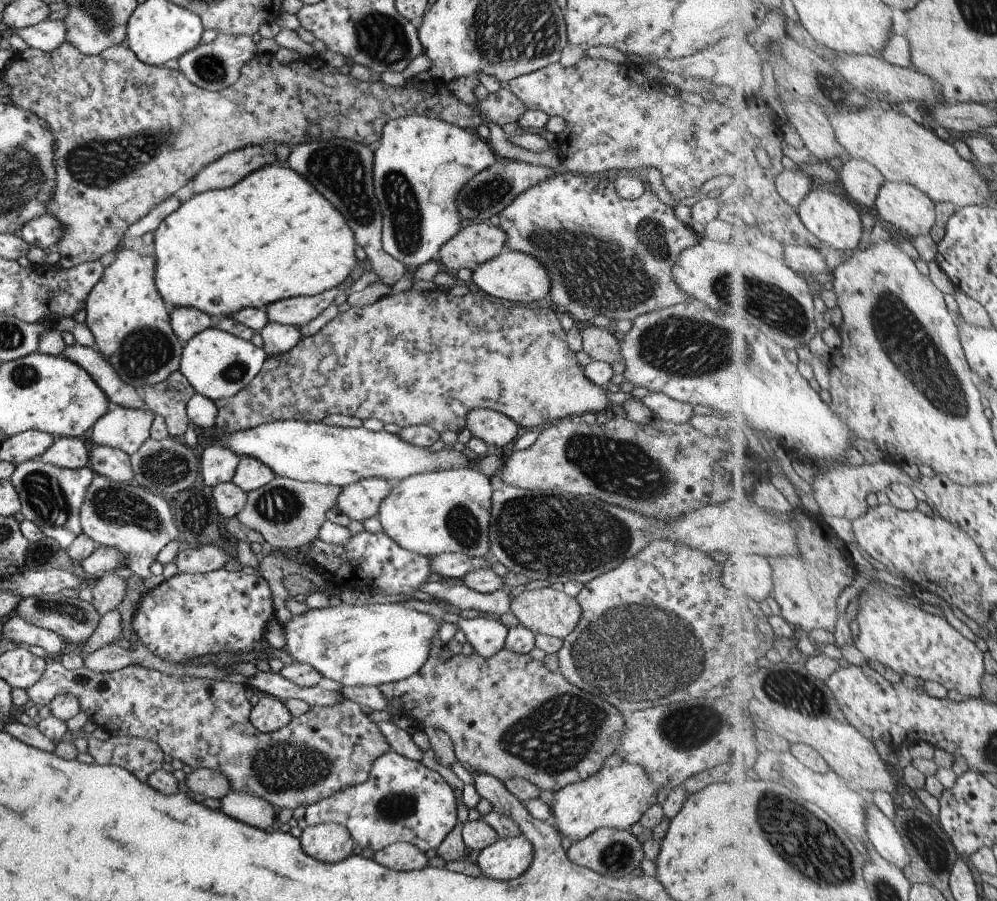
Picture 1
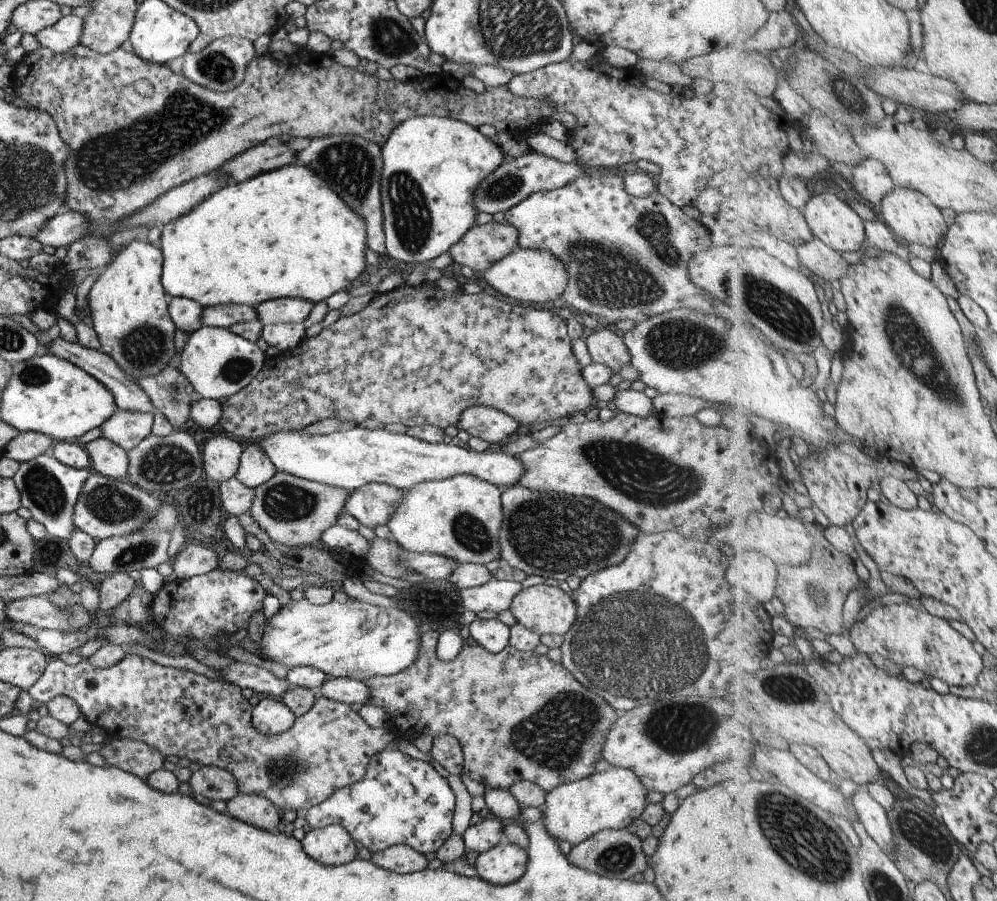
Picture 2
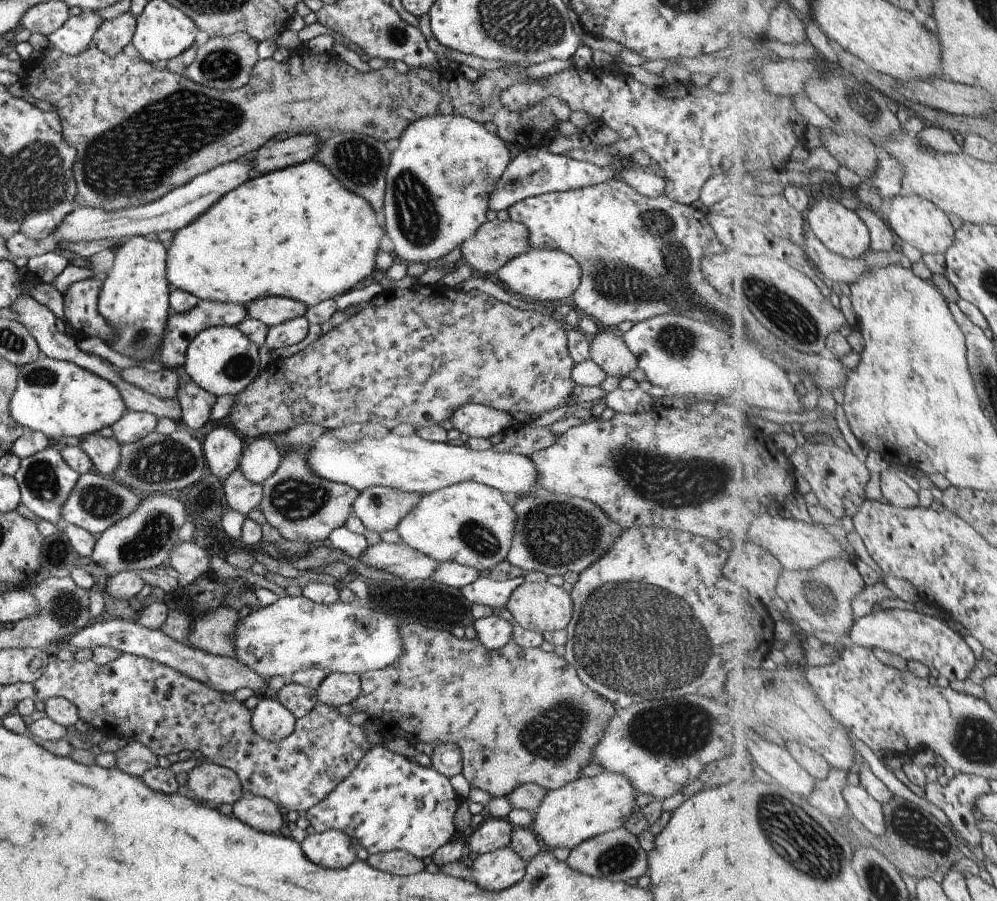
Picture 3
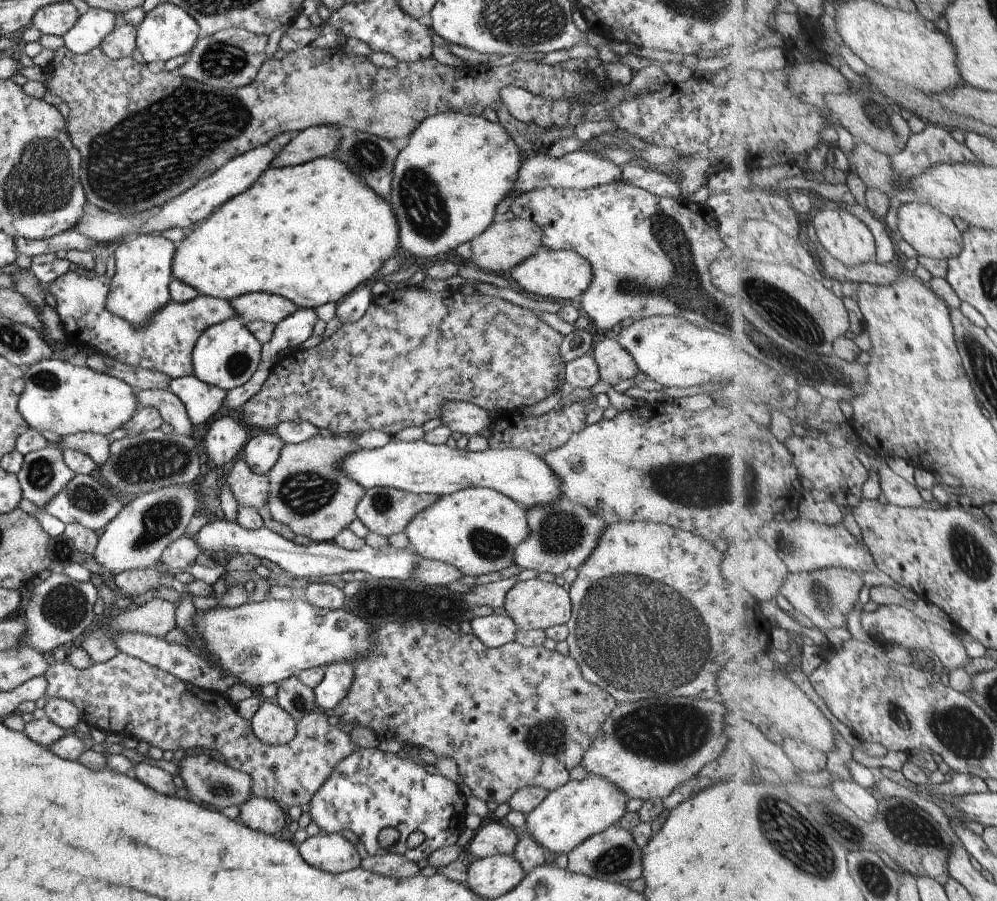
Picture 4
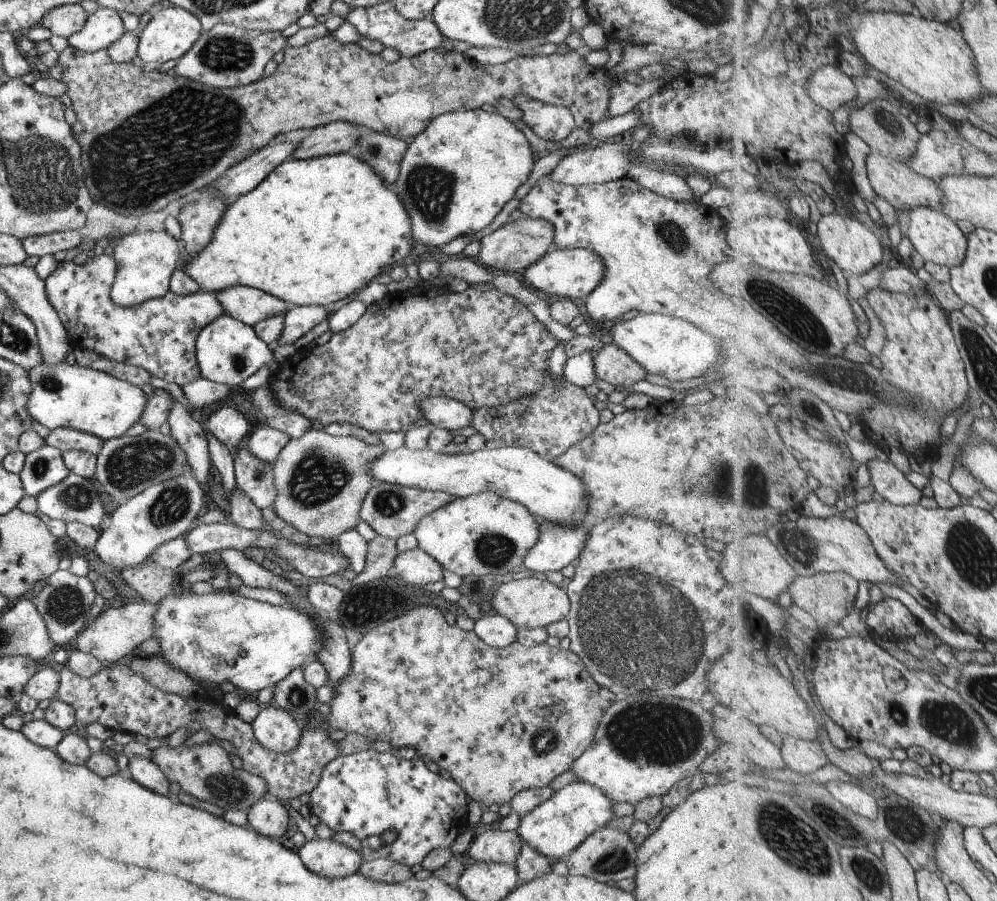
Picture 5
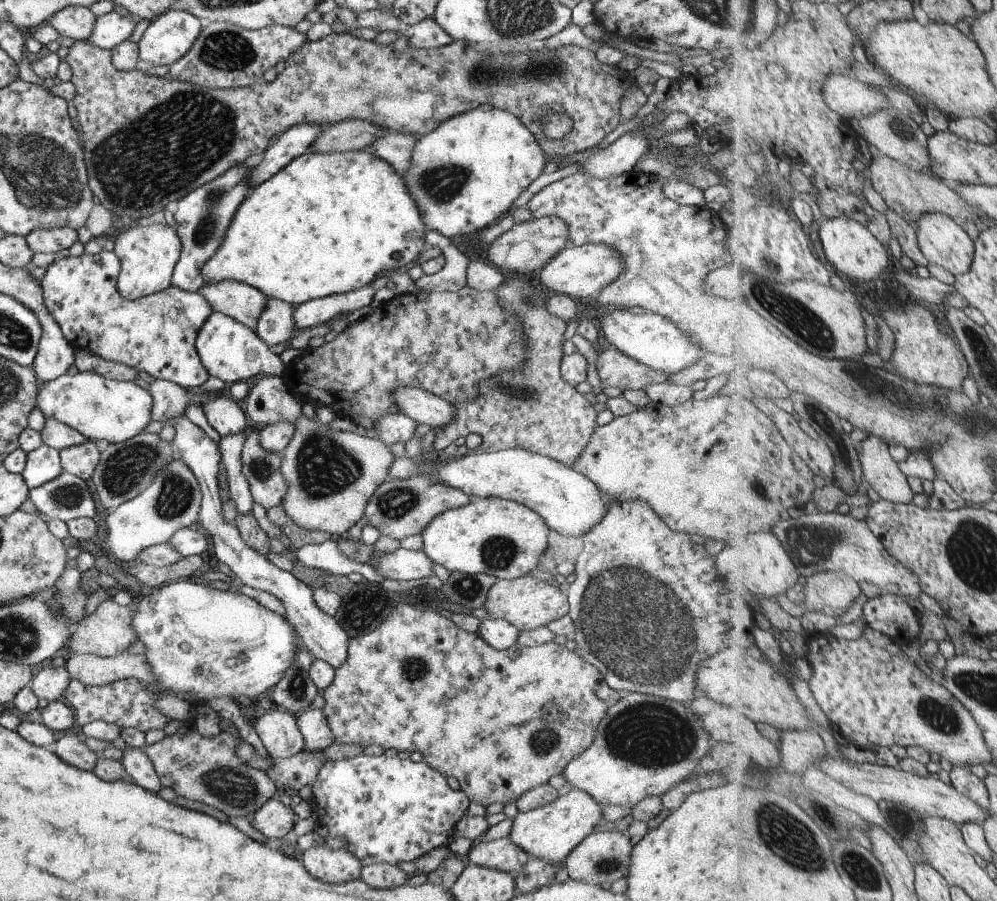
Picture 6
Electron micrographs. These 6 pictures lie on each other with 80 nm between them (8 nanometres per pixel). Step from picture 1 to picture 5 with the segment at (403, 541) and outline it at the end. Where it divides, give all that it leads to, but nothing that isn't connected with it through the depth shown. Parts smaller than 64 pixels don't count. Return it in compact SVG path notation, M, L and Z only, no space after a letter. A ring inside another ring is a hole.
M479 493L468 497L455 497L440 509L424 516L411 534L416 538L417 547L433 558L442 569L461 577L480 577L507 574L515 570L528 550L538 541L537 526L536 518L522 504L493 493Z

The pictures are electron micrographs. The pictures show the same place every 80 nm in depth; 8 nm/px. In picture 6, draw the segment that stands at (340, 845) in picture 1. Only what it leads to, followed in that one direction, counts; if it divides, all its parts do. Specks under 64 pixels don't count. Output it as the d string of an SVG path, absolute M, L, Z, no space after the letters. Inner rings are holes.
M325 844L315 845L303 851L301 860L309 876L327 884L339 884L359 878L362 867L362 864L345 848L331 850Z

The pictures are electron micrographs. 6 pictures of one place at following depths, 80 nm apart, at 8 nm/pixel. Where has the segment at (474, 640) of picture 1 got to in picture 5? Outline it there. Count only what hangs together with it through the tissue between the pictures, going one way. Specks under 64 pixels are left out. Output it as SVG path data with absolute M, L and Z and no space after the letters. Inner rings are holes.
M484 615L474 621L472 631L485 643L493 648L506 647L516 640L516 628L504 616Z

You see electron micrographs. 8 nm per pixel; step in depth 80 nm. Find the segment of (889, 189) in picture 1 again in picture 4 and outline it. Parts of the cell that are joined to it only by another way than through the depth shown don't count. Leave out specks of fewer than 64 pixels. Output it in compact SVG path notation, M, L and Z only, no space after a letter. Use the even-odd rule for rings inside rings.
M912 202L902 204L897 211L897 226L899 236L909 243L918 255L927 258L949 260L961 254L964 247L964 238L959 228L955 226L953 218L948 214L937 210L930 203Z

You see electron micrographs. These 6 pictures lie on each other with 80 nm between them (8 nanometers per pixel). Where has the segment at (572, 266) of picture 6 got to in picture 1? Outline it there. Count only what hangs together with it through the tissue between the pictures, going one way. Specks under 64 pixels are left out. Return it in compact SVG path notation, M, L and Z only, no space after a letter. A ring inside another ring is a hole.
M503 249L501 252L490 258L487 262L479 265L472 272L470 280L472 280L485 294L501 298L501 300L511 300L511 302L537 302L541 298L547 298L550 293L550 278L547 269L530 254L514 251L511 249Z

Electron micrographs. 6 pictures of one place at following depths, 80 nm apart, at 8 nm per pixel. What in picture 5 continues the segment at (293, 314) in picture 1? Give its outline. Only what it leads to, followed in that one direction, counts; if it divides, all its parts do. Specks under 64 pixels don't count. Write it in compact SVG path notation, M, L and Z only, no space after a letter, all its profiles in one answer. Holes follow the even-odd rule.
M233 285L213 293L223 313L252 327L269 315L285 314L289 306L277 297L241 285Z

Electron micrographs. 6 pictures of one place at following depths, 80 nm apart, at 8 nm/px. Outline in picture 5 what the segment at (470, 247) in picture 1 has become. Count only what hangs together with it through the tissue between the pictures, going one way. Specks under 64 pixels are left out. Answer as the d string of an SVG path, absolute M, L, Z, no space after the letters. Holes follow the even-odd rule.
M527 217L506 222L504 226L479 240L481 248L477 260L480 265L494 273L515 273L519 277L524 269L536 263L545 253L555 248L553 235L554 226L548 220Z

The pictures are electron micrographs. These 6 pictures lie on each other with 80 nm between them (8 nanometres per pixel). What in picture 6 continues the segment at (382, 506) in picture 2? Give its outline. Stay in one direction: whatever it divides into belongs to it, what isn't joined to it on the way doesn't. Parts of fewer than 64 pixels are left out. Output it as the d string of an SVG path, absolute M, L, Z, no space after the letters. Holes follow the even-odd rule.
M425 475L406 479L391 478L383 481L373 491L363 515L366 516L367 523L373 525L383 536L400 541L411 535L420 535L433 517L446 510L465 506L471 499L470 494Z

